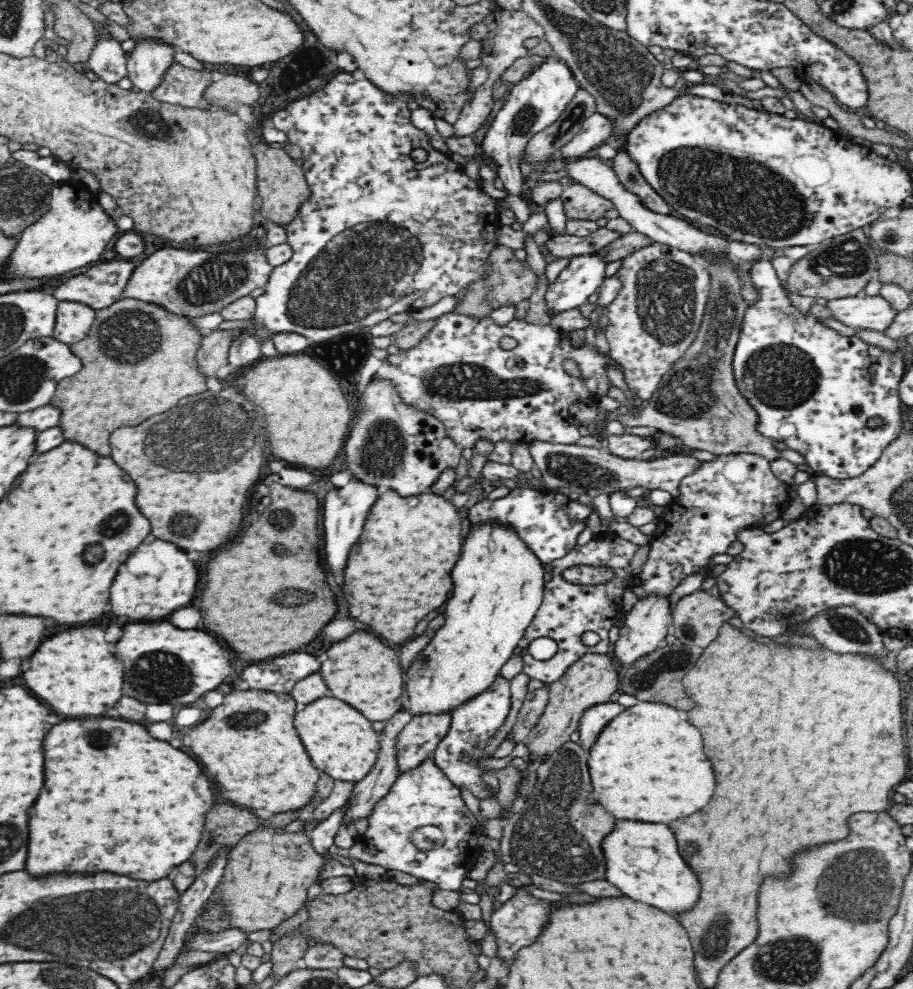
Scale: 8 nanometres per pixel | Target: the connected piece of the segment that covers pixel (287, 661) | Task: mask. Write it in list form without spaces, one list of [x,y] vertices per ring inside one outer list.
[[[290,654],[290,656],[274,658],[270,662],[248,666],[241,676],[248,682],[250,689],[290,693],[300,678],[318,670],[320,664],[314,656]]]

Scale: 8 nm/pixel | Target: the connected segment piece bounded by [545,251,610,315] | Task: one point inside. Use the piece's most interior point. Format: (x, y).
(582, 276)

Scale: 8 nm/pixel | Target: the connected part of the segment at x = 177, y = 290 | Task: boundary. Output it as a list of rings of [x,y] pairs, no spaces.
[[[166,245],[144,259],[134,269],[123,292],[124,298],[134,298],[144,302],[153,302],[167,308],[174,314],[200,317],[221,310],[235,300],[248,296],[255,288],[264,288],[273,271],[268,262],[266,249],[250,246],[252,250],[234,250],[234,252],[206,252],[206,250],[186,250],[178,246]]]

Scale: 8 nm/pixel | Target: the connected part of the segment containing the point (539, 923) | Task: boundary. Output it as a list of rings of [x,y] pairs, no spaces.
[[[530,888],[518,890],[514,898],[510,898],[502,904],[501,908],[496,909],[490,916],[489,927],[493,936],[496,938],[496,957],[505,964],[513,960],[515,954],[532,942],[542,933],[542,928],[546,926],[548,912],[556,906],[557,903],[550,903],[544,900],[536,900],[529,894]]]

